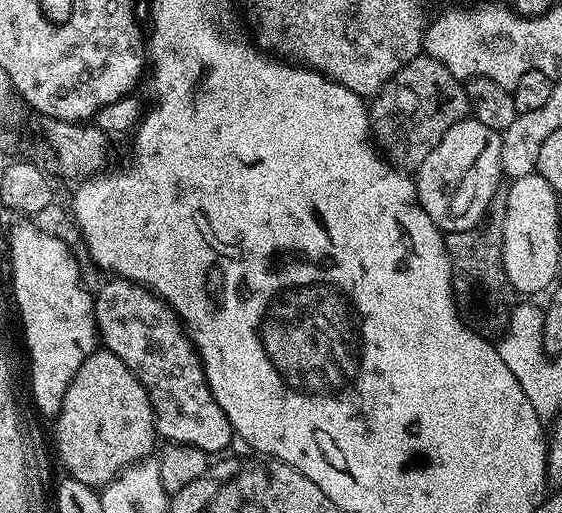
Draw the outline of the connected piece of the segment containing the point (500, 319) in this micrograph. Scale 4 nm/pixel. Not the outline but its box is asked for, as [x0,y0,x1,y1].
[446,189,517,337]

